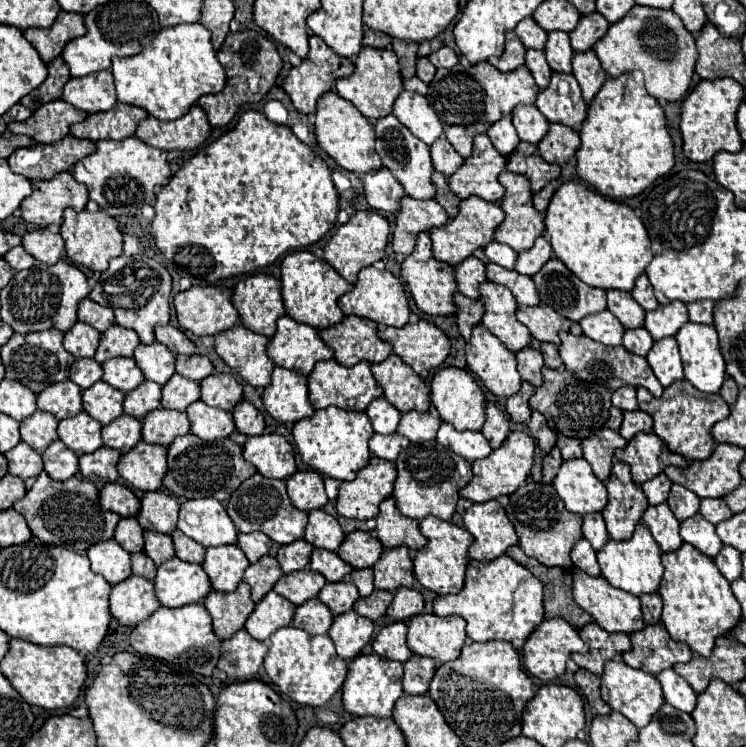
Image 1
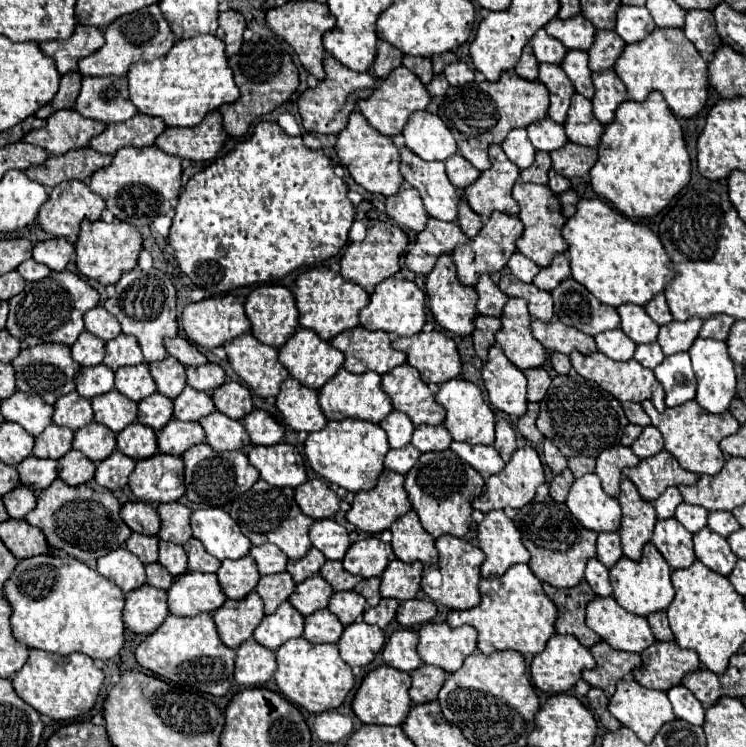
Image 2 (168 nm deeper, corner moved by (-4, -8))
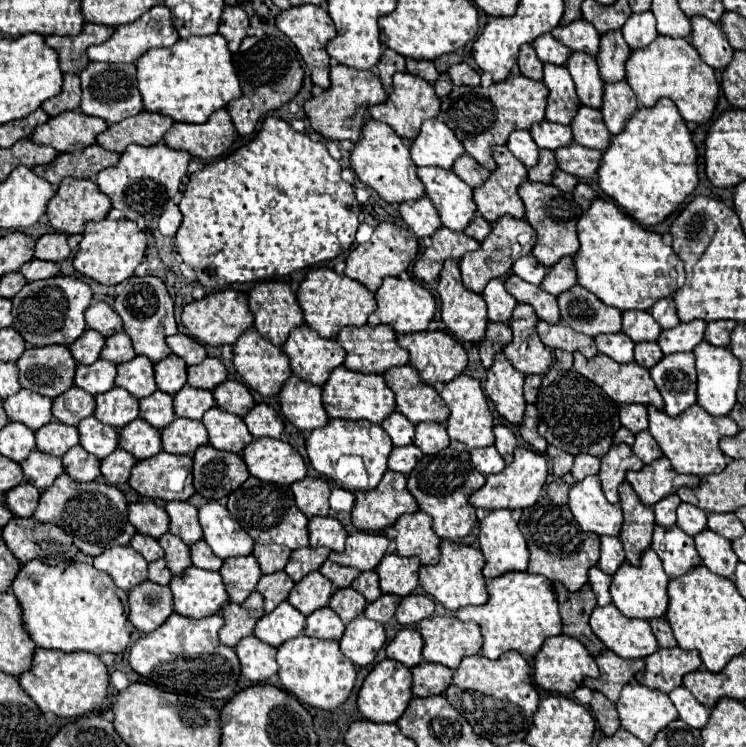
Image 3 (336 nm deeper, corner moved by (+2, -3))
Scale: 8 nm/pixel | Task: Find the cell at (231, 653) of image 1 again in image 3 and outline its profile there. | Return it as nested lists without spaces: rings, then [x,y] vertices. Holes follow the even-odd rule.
[[[255,636],[243,638],[235,646],[235,652],[241,660],[241,674],[251,682],[267,682],[279,670],[275,660],[277,650]]]

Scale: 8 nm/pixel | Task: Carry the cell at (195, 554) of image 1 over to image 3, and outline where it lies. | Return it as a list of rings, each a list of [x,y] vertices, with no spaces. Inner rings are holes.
[[[199,540],[189,546],[191,548],[191,560],[193,566],[203,568],[203,570],[219,570],[223,566],[223,560],[213,554],[213,550],[207,546],[205,540]]]

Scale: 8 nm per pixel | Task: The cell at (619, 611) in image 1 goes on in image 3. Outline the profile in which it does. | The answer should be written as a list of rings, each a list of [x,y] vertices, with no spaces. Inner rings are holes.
[[[613,604],[593,610],[591,628],[611,652],[627,660],[647,658],[659,648],[649,622],[625,618]]]

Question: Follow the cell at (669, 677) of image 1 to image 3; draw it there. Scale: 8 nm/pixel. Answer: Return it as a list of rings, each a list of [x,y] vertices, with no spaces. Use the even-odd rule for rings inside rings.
[[[679,686],[677,690],[673,690],[669,694],[669,698],[673,700],[673,704],[679,710],[679,716],[685,724],[689,724],[691,728],[697,728],[697,730],[701,730],[701,726],[707,724],[711,710],[705,708],[703,704],[699,704],[697,698],[685,686]]]

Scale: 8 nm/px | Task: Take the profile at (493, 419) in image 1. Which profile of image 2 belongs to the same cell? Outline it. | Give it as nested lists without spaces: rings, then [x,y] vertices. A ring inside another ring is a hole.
[[[499,419],[497,425],[495,425],[495,443],[493,443],[493,447],[499,451],[503,461],[509,461],[511,453],[517,449],[515,429],[505,419]]]

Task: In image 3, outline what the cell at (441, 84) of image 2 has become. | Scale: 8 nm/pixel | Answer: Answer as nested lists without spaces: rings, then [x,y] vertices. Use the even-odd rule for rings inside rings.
[[[441,74],[441,76],[439,76],[439,80],[437,80],[433,86],[435,86],[435,92],[437,92],[437,96],[439,96],[439,98],[447,98],[447,94],[449,94],[449,92],[451,92],[451,88],[453,88],[449,74]]]

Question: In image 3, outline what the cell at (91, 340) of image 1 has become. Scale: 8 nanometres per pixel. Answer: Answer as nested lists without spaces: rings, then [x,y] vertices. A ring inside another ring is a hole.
[[[85,330],[85,334],[69,350],[79,364],[93,364],[95,360],[99,360],[103,344],[105,344],[105,338],[99,332]]]

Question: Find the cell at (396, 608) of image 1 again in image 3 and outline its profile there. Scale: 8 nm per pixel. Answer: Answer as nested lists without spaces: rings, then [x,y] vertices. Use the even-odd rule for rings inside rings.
[[[405,596],[401,600],[401,604],[397,606],[397,622],[405,628],[413,628],[417,626],[421,620],[429,618],[435,610],[435,602],[429,598],[429,596]]]

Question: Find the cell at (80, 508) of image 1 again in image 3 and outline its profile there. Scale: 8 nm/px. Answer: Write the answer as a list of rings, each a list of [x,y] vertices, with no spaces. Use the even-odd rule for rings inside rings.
[[[61,474],[55,484],[41,494],[33,520],[61,526],[67,534],[73,534],[79,550],[89,556],[99,556],[113,546],[127,546],[137,532],[135,526],[127,520],[127,498],[117,486],[75,482],[67,474]]]

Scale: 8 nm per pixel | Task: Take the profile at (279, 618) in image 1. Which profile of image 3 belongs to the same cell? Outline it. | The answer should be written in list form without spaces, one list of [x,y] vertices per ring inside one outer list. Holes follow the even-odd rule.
[[[283,602],[277,606],[271,614],[265,614],[257,626],[255,636],[269,644],[269,646],[281,646],[283,642],[303,634],[305,630],[305,614],[301,614],[297,608],[293,608],[289,602]]]

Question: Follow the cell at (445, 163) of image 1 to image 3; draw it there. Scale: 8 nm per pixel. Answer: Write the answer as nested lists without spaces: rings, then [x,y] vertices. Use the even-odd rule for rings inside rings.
[[[463,154],[459,160],[457,160],[457,166],[453,166],[453,172],[463,180],[463,182],[467,182],[471,188],[479,188],[483,182],[485,182],[485,178],[489,178],[489,170],[485,170],[483,168],[483,172],[481,172],[481,166],[473,160],[473,158],[469,158],[467,154]]]

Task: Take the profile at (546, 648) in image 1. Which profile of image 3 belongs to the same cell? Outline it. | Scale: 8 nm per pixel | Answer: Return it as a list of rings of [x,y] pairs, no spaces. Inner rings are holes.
[[[563,634],[547,638],[543,648],[535,656],[535,682],[539,688],[547,692],[569,696],[583,684],[585,678],[599,678],[599,674],[601,672],[595,664],[595,658],[587,652],[587,648],[579,640],[563,636]]]

